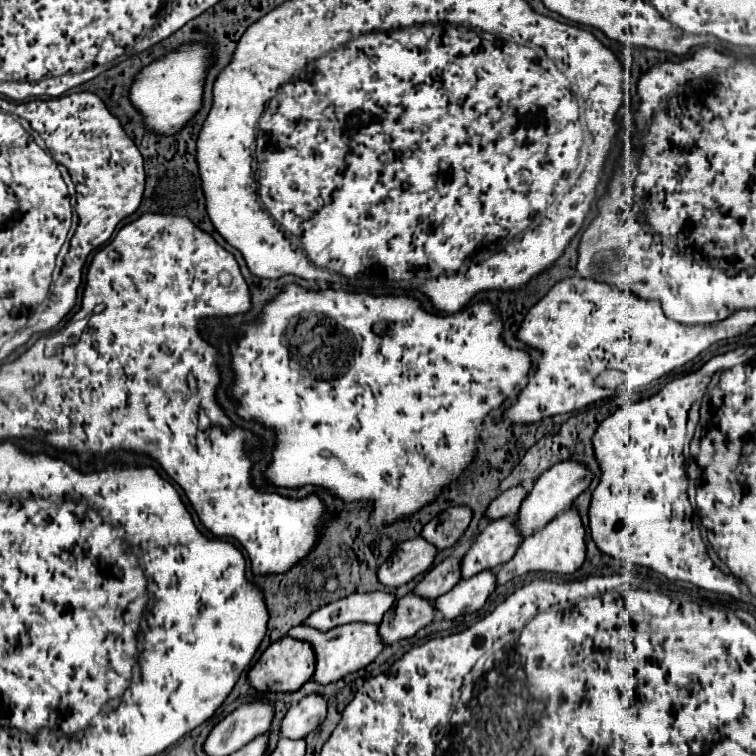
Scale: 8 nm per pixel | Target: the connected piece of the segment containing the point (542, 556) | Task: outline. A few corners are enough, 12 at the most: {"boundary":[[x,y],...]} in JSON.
{"boundary":[[574,508],[520,542],[496,584],[528,572],[576,572],[586,558]]}

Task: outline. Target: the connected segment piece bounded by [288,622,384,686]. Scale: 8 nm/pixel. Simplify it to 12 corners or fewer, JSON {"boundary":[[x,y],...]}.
{"boundary":[[376,624],[288,632],[312,644],[322,686],[368,666],[384,648]]}

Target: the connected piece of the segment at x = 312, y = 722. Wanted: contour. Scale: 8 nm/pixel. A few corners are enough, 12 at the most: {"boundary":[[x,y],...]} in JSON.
{"boundary":[[322,696],[290,706],[280,738],[306,738],[326,716]]}

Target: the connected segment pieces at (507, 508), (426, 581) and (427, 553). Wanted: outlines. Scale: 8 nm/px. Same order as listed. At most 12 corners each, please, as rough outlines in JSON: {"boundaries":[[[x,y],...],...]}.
{"boundaries":[[[522,486],[502,492],[490,502],[484,518],[512,518],[526,498]],[[446,558],[412,594],[436,600],[460,582],[460,558]],[[406,540],[378,568],[386,588],[398,588],[432,566],[436,548]]]}

